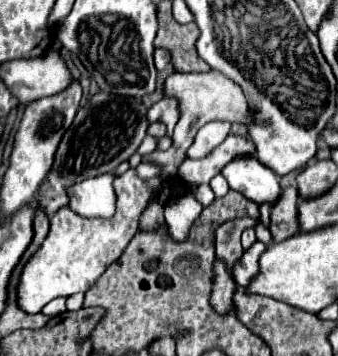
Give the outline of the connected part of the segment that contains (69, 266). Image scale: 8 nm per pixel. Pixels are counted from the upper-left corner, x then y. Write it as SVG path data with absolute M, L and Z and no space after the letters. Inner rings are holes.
M128 169L124 175L114 179L114 193L116 213L110 219L86 219L76 215L70 207L62 207L50 217L48 237L24 265L16 287L16 301L24 313L40 313L42 307L56 297L70 297L78 291L88 291L106 271L106 267L122 255L134 237L134 231L138 231L140 213L152 201L152 193L134 169Z

